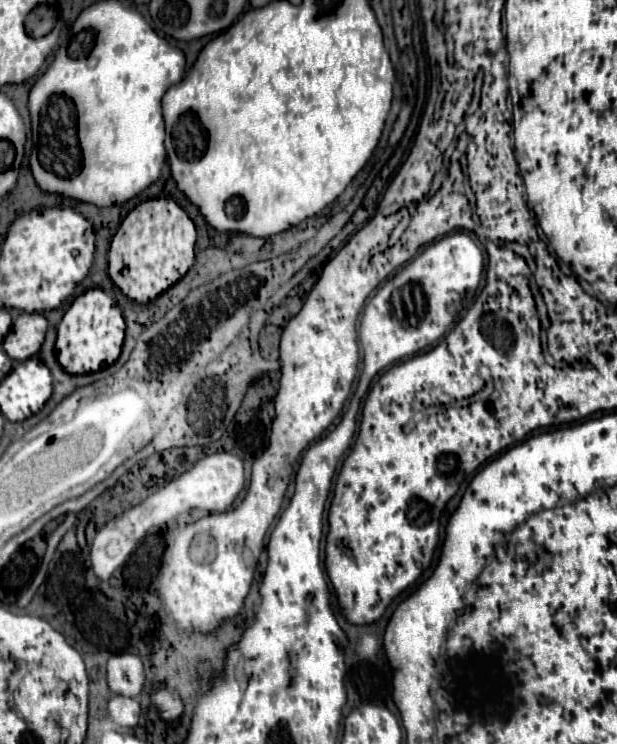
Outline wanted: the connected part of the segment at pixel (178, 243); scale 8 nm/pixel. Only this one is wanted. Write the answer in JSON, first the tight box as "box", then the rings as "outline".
{"box":[108,198,196,304],"outline":[[[154,198],[136,206],[120,224],[110,244],[108,274],[134,302],[146,304],[174,286],[193,265],[196,226],[170,198]]]}

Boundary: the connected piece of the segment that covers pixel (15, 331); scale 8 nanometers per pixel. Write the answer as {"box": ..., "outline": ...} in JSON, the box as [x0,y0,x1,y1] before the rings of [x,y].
{"box":[2,312,48,362],"outline":[[[38,312],[20,314],[14,320],[8,336],[2,342],[4,352],[16,362],[28,360],[30,356],[34,356],[40,350],[40,346],[44,342],[46,326],[48,326],[46,318]]]}

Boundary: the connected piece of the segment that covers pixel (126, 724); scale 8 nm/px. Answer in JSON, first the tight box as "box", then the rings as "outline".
{"box":[108,694,140,728],"outline":[[[114,694],[108,702],[108,714],[120,728],[134,728],[140,718],[140,704],[134,698]]]}

